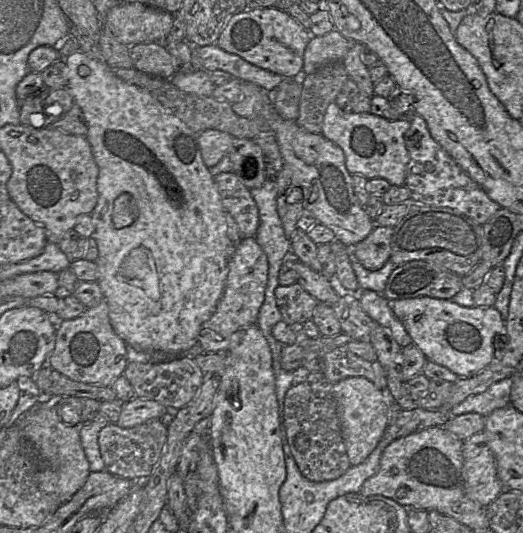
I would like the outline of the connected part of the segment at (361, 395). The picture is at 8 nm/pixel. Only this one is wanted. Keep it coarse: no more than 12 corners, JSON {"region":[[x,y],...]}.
{"region":[[363,377],[332,385],[351,466],[391,421],[385,392]]}

